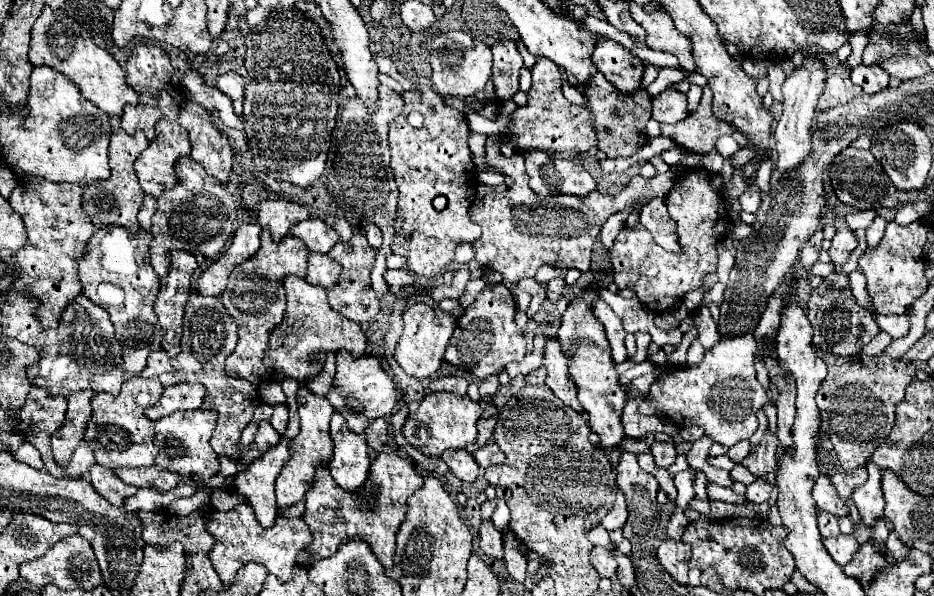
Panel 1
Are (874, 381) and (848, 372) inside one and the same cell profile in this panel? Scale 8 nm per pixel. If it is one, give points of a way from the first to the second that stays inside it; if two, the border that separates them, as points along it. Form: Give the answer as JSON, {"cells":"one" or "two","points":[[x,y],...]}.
{"cells":"one","points":[[861,377]]}

